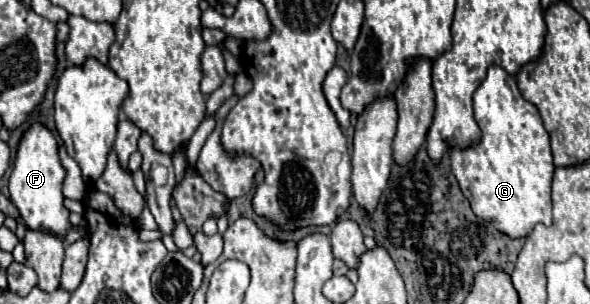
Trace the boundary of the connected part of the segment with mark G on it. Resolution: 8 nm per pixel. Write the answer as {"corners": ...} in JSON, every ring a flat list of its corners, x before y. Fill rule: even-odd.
{"corners":[[490,66,486,80,474,92,474,118,482,130,482,140,466,150,450,152,450,166,464,196,470,200,474,214,488,220,496,230,510,238,526,238,534,224,552,224,552,200,550,186,554,176,554,160,550,150,550,136,542,126,540,112,534,104,522,98,516,78,506,74,500,66]]}

